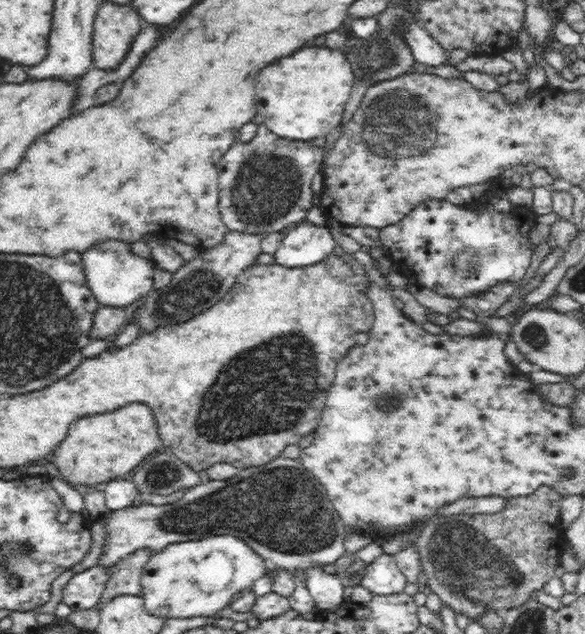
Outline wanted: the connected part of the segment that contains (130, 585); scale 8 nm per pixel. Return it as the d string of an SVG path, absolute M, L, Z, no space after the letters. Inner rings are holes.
M138 550L113 564L110 567L109 581L105 585L105 591L103 591L102 598L96 605L96 609L100 610L105 607L117 595L141 596L140 577L143 573L144 565L152 555L153 551Z

